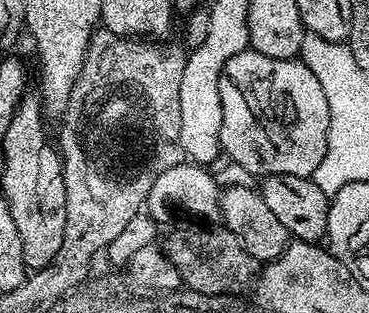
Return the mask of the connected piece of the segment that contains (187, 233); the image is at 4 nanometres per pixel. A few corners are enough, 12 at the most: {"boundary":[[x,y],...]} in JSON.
{"boundary":[[173,230],[165,257],[188,289],[240,295],[254,263],[230,230]]}

